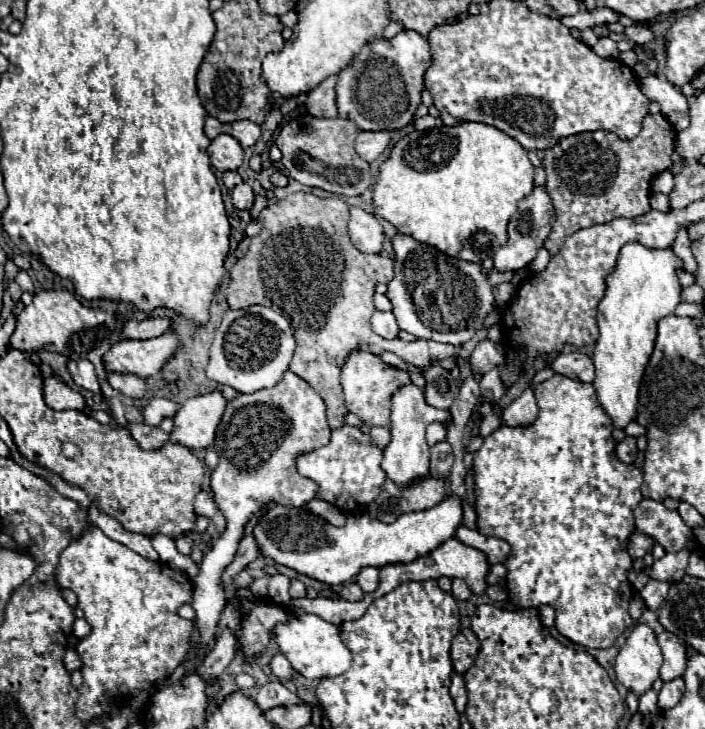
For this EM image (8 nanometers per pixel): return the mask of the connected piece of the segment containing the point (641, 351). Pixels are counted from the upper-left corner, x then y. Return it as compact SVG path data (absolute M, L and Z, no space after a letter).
M628 243L618 255L616 269L606 279L606 297L598 305L600 337L592 357L596 367L594 389L600 407L618 429L636 419L640 381L654 351L656 325L662 317L672 315L680 303L678 269L682 269L682 261L672 249L646 249L640 243Z

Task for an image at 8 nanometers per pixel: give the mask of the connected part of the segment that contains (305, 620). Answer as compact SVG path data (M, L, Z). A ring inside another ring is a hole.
M290 613L286 623L278 623L274 627L274 641L282 649L282 655L290 661L290 665L304 675L306 679L324 679L342 675L352 665L352 655L340 641L340 629L318 615L312 613Z

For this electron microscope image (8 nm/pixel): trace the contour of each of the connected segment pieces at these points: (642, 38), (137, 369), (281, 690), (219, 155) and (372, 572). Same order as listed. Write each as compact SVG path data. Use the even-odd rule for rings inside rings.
M626 27L626 37L638 45L644 45L644 43L650 43L656 39L656 35L646 27Z
M164 333L146 341L120 341L104 353L102 361L110 373L150 377L164 367L164 363L176 351L178 343L180 341L174 333Z
M274 681L274 683L268 683L268 685L260 687L260 691L258 691L254 701L256 701L256 705L262 711L268 711L268 709L278 707L278 705L296 705L296 703L302 703L298 699L298 695L290 693L280 681Z
M218 135L216 139L212 139L206 153L210 157L210 163L218 171L234 171L244 161L244 149L230 135Z
M364 567L358 577L356 583L362 587L364 593L372 593L378 589L378 569L376 567Z

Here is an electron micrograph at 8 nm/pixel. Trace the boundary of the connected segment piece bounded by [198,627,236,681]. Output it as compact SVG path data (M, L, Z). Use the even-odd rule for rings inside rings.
M224 629L214 645L214 649L206 655L204 663L198 667L198 673L204 677L204 681L214 679L216 675L220 675L230 661L236 655L236 637L234 637L234 629Z

